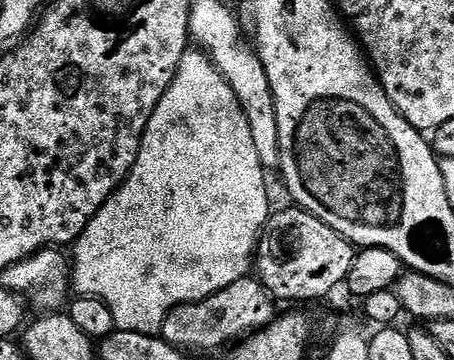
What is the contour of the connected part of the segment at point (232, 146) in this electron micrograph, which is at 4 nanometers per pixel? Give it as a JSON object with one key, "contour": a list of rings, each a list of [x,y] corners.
{"contour":[[[198,48],[187,49],[186,55],[180,60],[178,74],[168,89],[160,104],[152,112],[148,120],[148,128],[142,137],[142,147],[138,153],[136,164],[130,169],[126,181],[114,191],[114,195],[98,209],[96,216],[86,225],[78,241],[73,243],[72,254],[72,286],[78,289],[79,295],[87,298],[99,298],[112,312],[112,320],[119,330],[140,332],[141,334],[158,334],[161,331],[168,312],[185,302],[199,302],[224,288],[228,284],[236,284],[236,280],[247,277],[252,270],[252,259],[258,249],[258,237],[262,234],[266,221],[272,213],[270,194],[266,191],[267,167],[263,166],[260,156],[256,152],[256,144],[252,144],[252,128],[248,124],[246,114],[238,97],[226,83],[224,77],[210,60],[209,54]]]}

